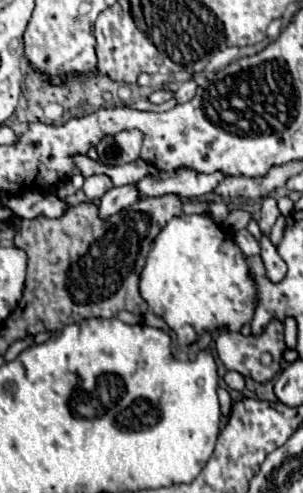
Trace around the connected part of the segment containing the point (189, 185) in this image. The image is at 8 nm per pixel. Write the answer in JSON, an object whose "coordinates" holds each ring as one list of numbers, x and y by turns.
{"coordinates":[[179,168,175,172,159,172,155,176,145,176,135,186,141,196,159,198,165,194,177,194,187,200,195,200,203,194,209,194,219,180,225,176,215,172,211,176,195,176,195,172,187,172,187,168]]}

